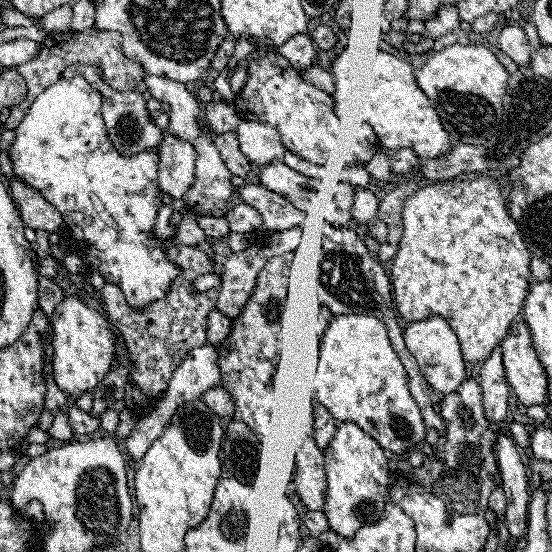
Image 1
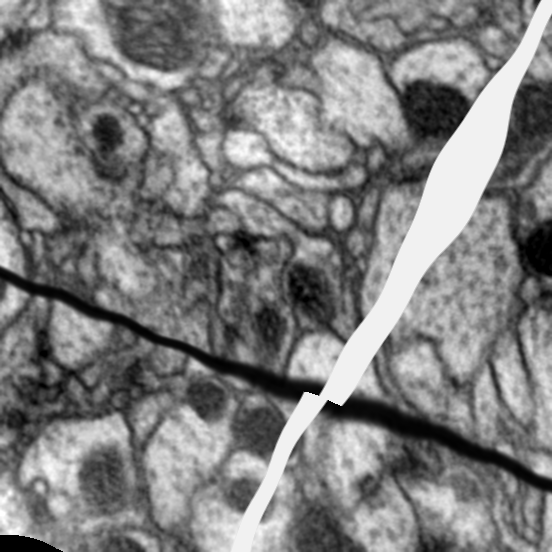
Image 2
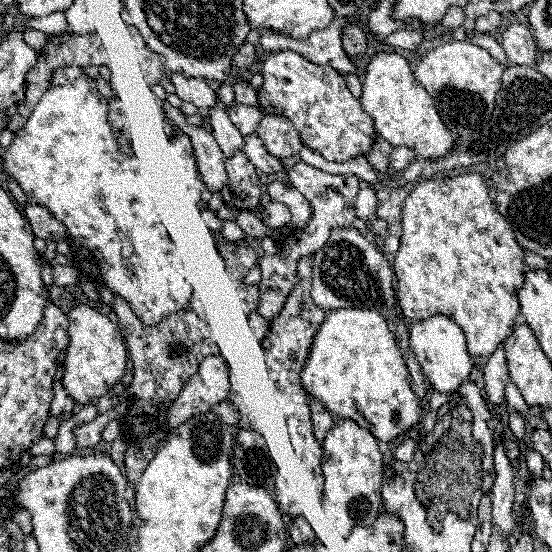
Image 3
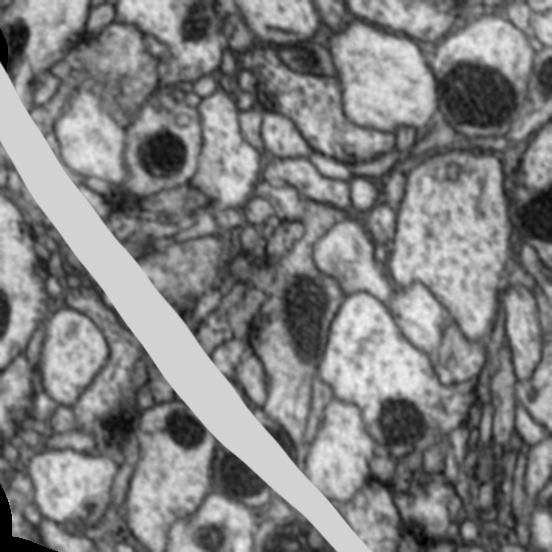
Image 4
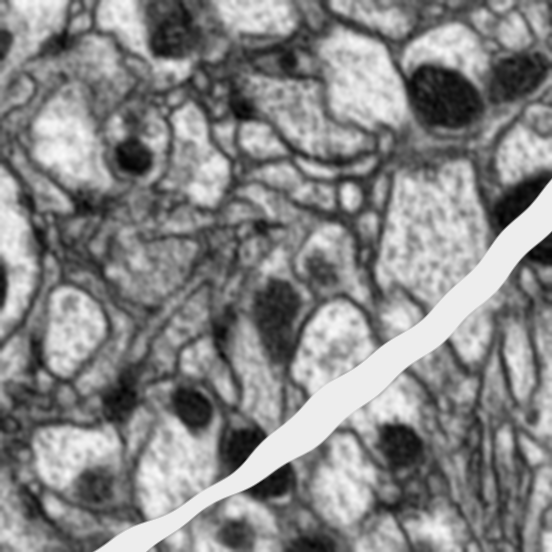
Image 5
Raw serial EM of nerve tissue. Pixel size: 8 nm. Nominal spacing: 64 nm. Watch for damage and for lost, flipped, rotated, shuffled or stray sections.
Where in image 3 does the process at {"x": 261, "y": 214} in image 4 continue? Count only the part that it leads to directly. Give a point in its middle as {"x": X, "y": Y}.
{"x": 275, "y": 216}

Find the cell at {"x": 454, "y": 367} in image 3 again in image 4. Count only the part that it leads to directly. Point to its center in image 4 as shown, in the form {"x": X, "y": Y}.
{"x": 418, "y": 314}

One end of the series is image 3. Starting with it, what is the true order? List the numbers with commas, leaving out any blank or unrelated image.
3, 1, 2, 5, 4

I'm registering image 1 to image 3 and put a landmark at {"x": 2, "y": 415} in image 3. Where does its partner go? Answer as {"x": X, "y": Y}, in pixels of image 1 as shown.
{"x": 2, "y": 408}

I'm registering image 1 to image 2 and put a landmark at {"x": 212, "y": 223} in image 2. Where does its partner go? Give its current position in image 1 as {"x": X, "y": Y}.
{"x": 228, "y": 222}

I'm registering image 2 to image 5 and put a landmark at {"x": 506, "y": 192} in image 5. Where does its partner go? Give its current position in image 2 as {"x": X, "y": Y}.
{"x": 542, "y": 230}

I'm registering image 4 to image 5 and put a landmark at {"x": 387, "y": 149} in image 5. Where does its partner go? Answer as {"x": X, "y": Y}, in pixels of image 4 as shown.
{"x": 407, "y": 149}

